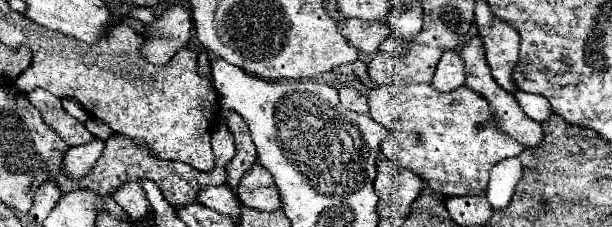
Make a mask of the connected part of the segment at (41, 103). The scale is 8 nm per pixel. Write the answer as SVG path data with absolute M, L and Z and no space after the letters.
M35 89L31 93L27 93L27 99L33 103L33 107L41 113L43 121L69 145L69 147L75 147L75 145L83 145L83 143L89 143L93 139L93 135L85 129L83 123L79 123L75 117L71 117L59 97L51 95L49 91L45 89Z

